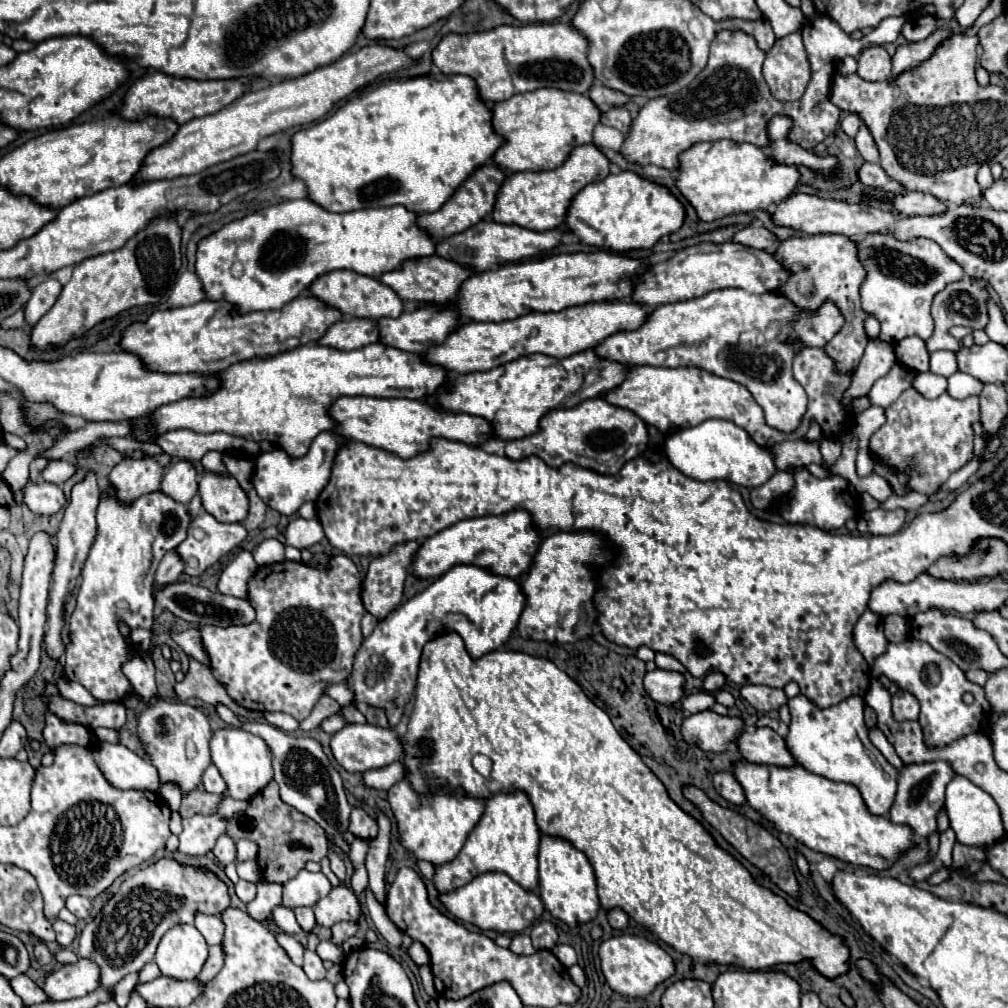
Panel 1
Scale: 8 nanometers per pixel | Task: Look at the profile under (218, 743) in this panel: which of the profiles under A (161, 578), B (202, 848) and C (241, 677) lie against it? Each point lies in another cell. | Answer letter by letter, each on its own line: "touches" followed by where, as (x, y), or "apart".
A: apart
B: touches (235, 798)
C: apart

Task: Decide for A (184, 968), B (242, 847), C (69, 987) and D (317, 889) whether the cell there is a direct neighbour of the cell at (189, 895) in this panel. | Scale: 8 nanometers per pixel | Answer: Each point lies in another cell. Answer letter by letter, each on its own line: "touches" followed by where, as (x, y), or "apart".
A: touches (165, 933)
B: apart
C: touches (96, 966)
D: apart

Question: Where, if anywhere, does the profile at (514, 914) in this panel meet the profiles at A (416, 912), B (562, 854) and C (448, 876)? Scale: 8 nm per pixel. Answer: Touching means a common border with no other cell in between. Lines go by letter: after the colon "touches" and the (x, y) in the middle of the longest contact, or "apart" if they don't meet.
A: touches (462, 922)
B: touches (541, 901)
C: touches (488, 872)

